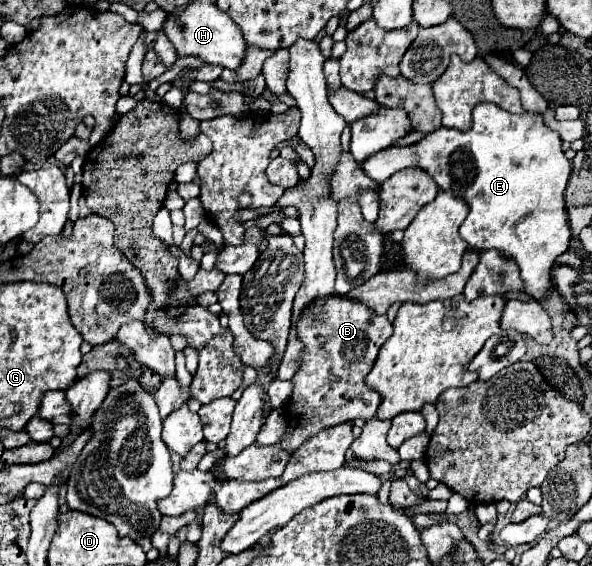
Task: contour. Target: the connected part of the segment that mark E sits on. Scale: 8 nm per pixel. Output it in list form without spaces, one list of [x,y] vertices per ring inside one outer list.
[[[484,102],[474,108],[470,130],[462,132],[440,126],[414,146],[392,146],[372,154],[362,164],[362,170],[370,180],[382,184],[402,168],[420,166],[436,180],[440,190],[464,200],[470,212],[460,226],[460,238],[476,250],[494,248],[514,258],[522,272],[526,293],[508,292],[506,300],[528,302],[534,300],[531,296],[536,300],[546,298],[552,284],[550,272],[554,260],[568,250],[570,242],[564,188],[572,166],[560,144],[558,132],[550,130],[540,114],[526,112],[518,116]]]

